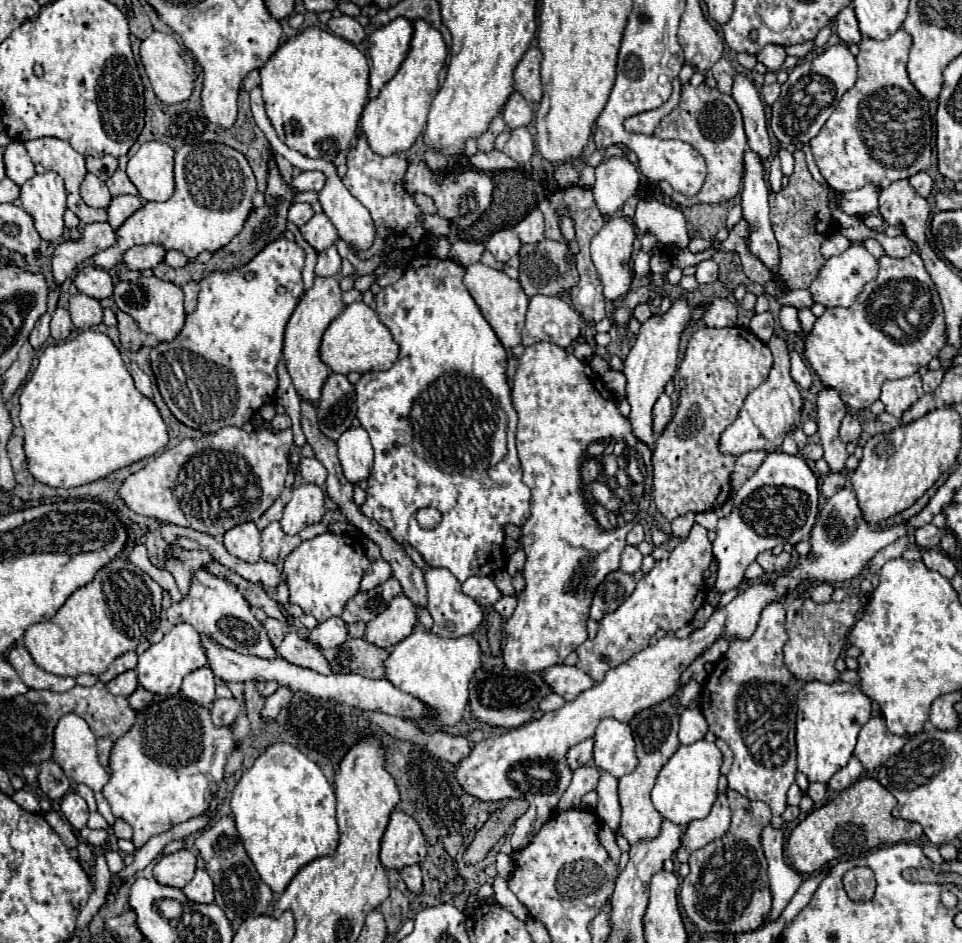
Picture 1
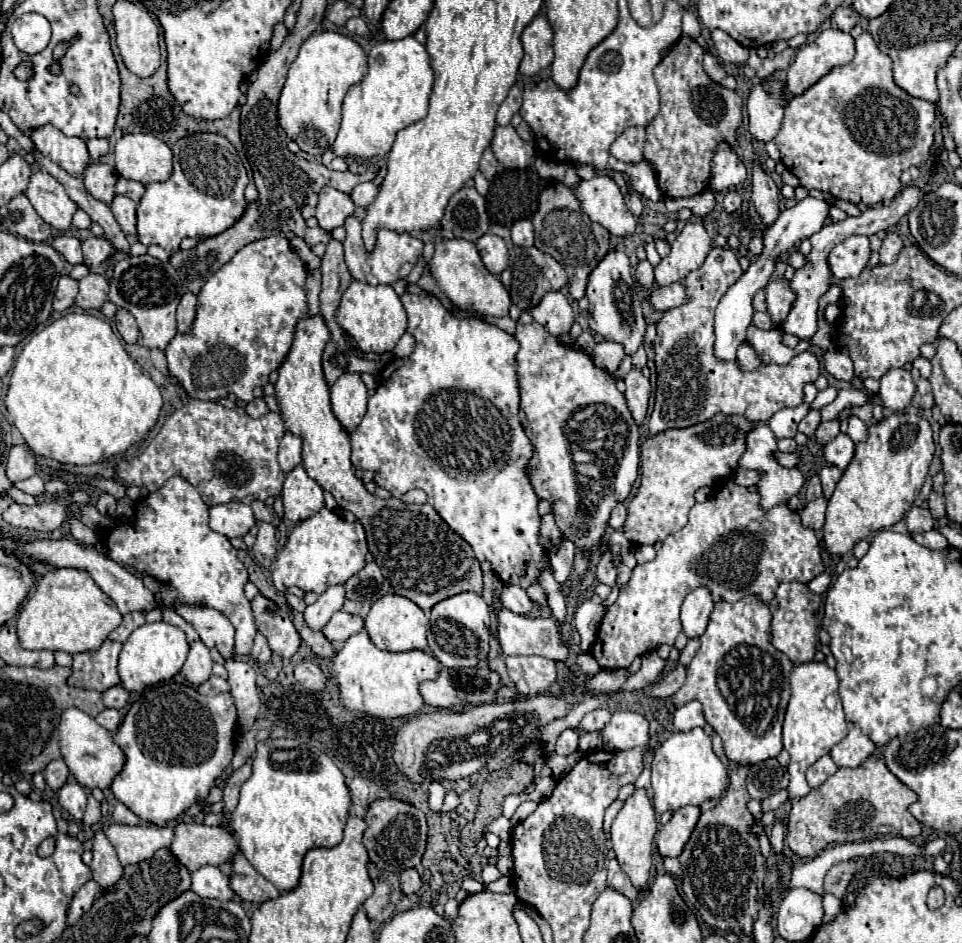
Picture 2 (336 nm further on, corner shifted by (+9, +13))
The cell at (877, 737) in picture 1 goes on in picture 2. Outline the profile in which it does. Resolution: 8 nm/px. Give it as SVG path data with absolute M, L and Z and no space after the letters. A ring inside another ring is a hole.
M849 724L849 734L831 748L829 756L839 768L857 768L875 752L875 744L857 728Z

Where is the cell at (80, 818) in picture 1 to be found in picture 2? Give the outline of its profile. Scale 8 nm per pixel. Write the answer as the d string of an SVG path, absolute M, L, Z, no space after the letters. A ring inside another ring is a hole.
M73 782L73 784L65 784L65 786L57 792L57 796L59 796L59 804L61 804L77 822L81 822L81 818L83 818L83 814L85 814L85 806L87 806L87 794L85 794L85 790L83 790L77 782Z

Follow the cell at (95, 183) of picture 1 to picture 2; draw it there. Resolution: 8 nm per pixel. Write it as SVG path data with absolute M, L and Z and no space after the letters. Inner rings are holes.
M89 164L85 170L85 188L87 192L105 204L111 204L115 198L115 182L119 176L115 176L115 170L109 164Z

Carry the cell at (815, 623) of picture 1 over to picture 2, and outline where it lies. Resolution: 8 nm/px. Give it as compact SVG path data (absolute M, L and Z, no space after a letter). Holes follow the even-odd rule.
M785 582L777 588L773 602L769 604L771 610L771 642L777 650L781 650L793 664L811 662L817 648L817 610L821 606L821 596L813 594L801 582Z

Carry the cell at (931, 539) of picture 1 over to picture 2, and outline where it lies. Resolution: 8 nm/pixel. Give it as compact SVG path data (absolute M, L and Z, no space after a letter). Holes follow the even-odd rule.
M913 506L907 516L905 516L905 522L907 522L907 530L911 534L915 532L927 532L935 526L935 520L931 516L931 512L927 508L919 508L919 506Z

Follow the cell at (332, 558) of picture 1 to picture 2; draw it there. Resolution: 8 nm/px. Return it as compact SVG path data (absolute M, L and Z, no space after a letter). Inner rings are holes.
M321 508L315 516L299 522L287 538L285 548L277 554L273 584L279 592L285 592L291 586L299 586L303 592L323 594L329 586L345 584L365 566L367 554L365 530L361 522L347 522L335 512Z

